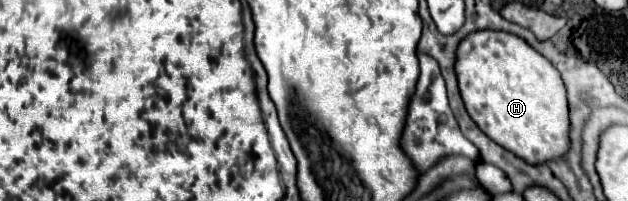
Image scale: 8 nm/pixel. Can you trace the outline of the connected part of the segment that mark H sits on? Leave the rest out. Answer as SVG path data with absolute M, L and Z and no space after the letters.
M477 30L457 46L457 86L471 120L499 146L517 154L529 164L541 164L559 158L569 150L569 108L563 80L555 66L533 50L523 38L497 30Z

